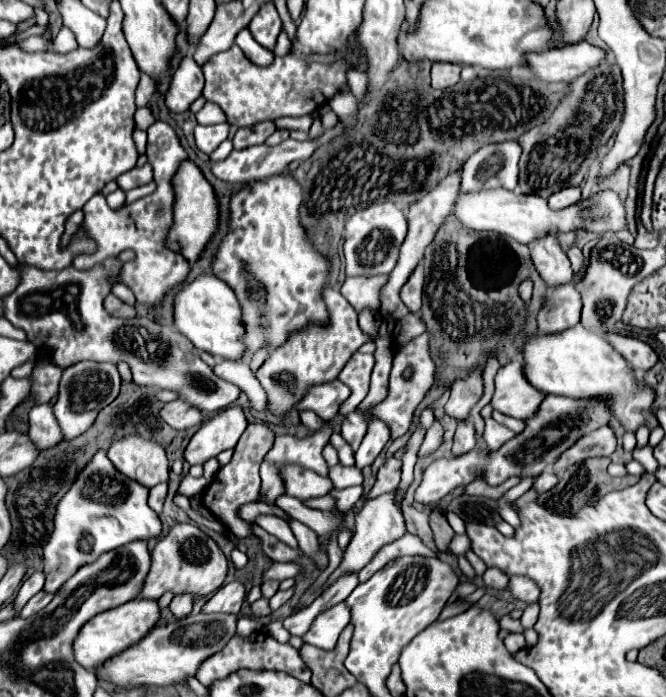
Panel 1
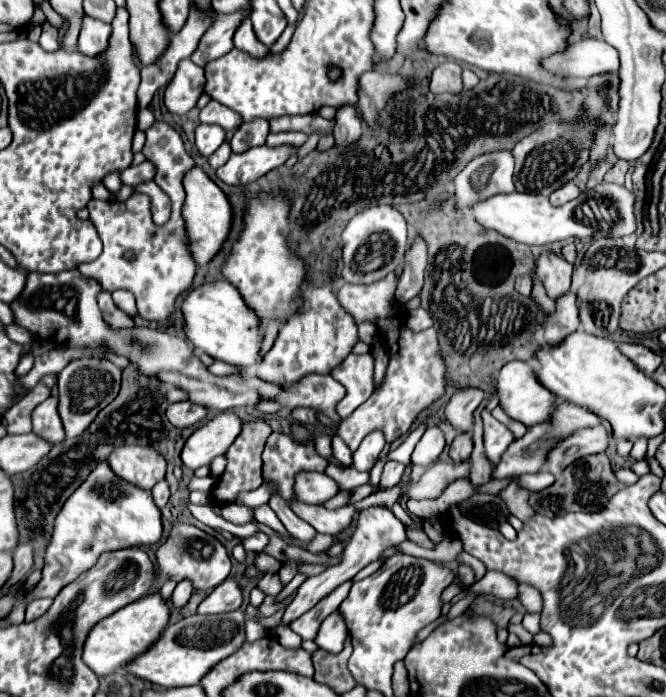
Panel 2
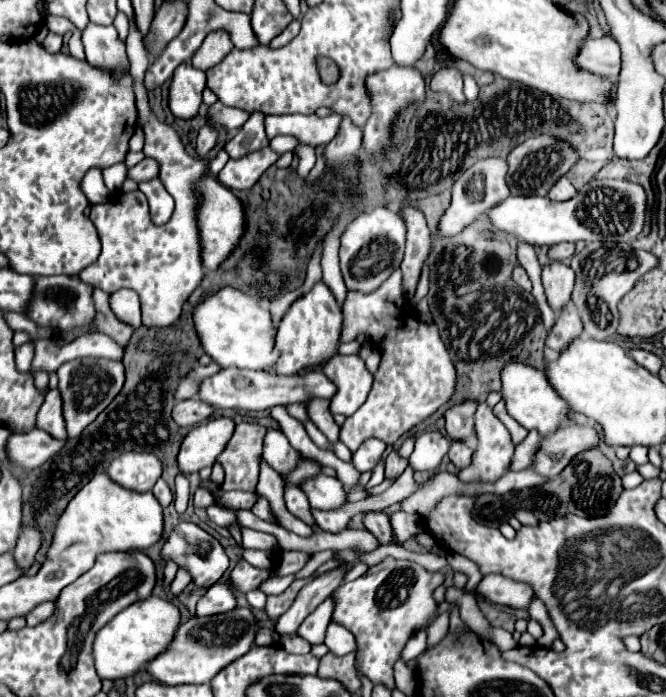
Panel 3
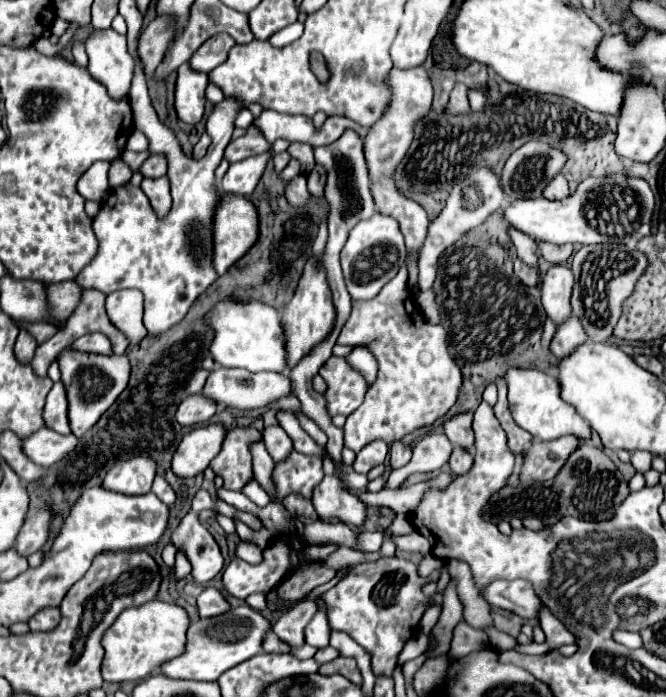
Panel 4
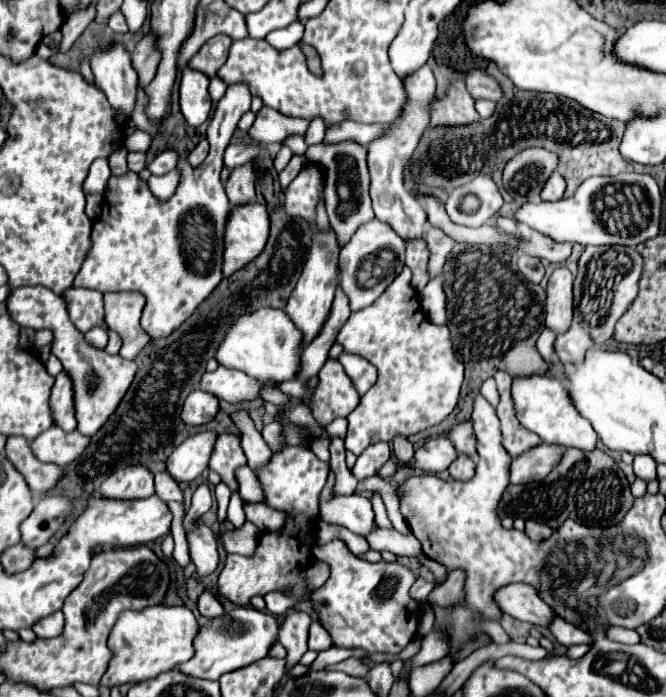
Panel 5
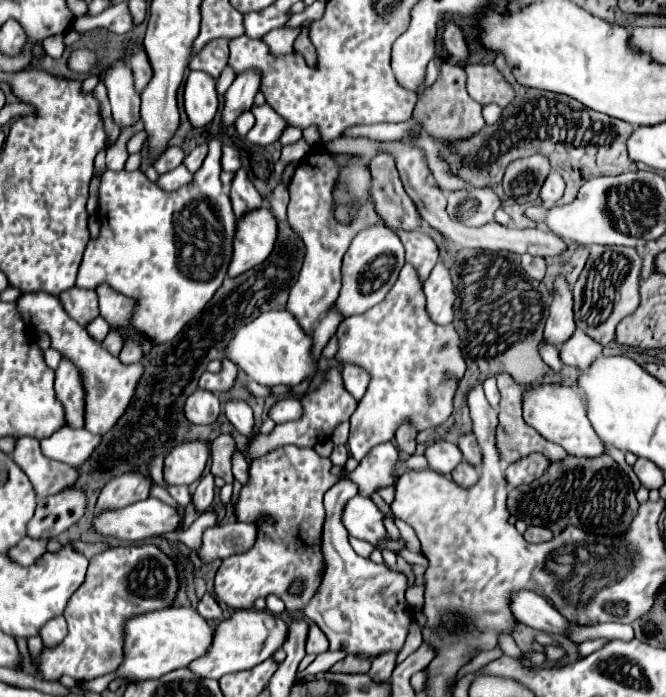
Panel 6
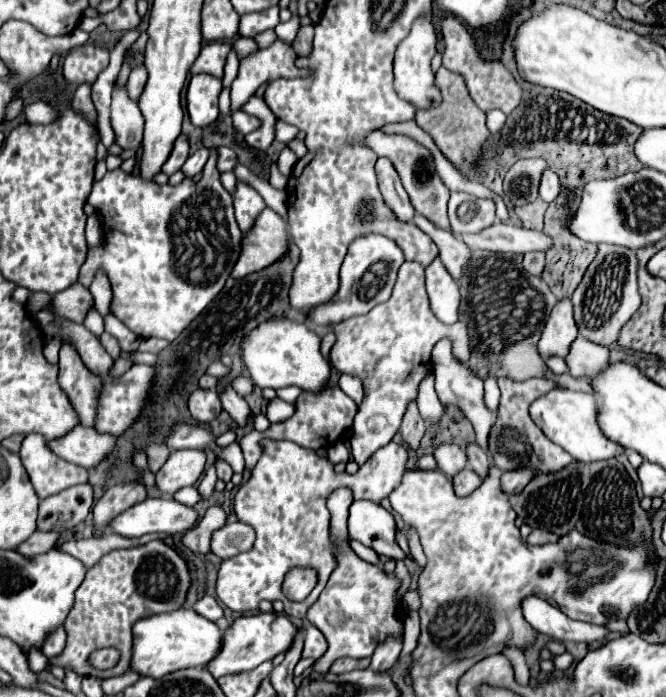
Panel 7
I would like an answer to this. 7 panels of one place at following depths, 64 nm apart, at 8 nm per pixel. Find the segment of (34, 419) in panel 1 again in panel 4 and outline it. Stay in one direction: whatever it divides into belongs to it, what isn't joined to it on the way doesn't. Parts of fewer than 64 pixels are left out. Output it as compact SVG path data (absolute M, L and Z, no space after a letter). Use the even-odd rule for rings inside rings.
M62 382L54 384L48 398L46 398L46 406L44 406L44 426L58 432L58 434L70 434L70 426L68 426L68 402L66 402L66 392Z

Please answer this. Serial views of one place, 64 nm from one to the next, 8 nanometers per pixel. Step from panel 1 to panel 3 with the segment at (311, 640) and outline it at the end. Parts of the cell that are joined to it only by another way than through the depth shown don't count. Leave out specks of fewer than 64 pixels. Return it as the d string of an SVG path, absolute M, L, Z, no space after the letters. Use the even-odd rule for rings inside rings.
M330 620L328 628L326 628L326 638L324 638L324 644L328 646L328 650L332 654L348 654L352 650L356 650L356 644L354 644L354 636L338 622Z

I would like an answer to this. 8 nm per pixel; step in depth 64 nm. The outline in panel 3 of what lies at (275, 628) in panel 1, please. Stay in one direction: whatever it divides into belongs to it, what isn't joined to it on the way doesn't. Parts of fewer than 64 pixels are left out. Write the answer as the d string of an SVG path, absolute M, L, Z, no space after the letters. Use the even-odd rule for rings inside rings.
M284 634L284 636L280 636L280 644L286 648L286 652L292 652L292 654L304 654L304 652L310 652L310 644L308 644L302 636Z

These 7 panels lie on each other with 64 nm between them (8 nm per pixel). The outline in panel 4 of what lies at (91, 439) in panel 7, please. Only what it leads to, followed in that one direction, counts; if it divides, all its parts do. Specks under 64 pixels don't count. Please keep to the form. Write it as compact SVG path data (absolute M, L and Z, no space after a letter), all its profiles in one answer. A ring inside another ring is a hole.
M40 428L34 434L30 434L28 438L22 440L20 448L24 452L24 456L28 456L28 460L32 460L38 466L52 466L56 464L56 460L60 460L60 456L68 456L78 444L76 436L60 436L48 428Z

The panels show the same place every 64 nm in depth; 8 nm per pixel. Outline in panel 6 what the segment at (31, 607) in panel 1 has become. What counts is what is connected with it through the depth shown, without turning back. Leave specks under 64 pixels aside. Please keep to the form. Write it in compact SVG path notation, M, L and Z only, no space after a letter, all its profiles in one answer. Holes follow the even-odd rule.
M56 616L56 618L48 620L48 624L44 624L44 628L40 628L40 638L42 638L44 646L56 646L64 636L66 636L64 616Z

